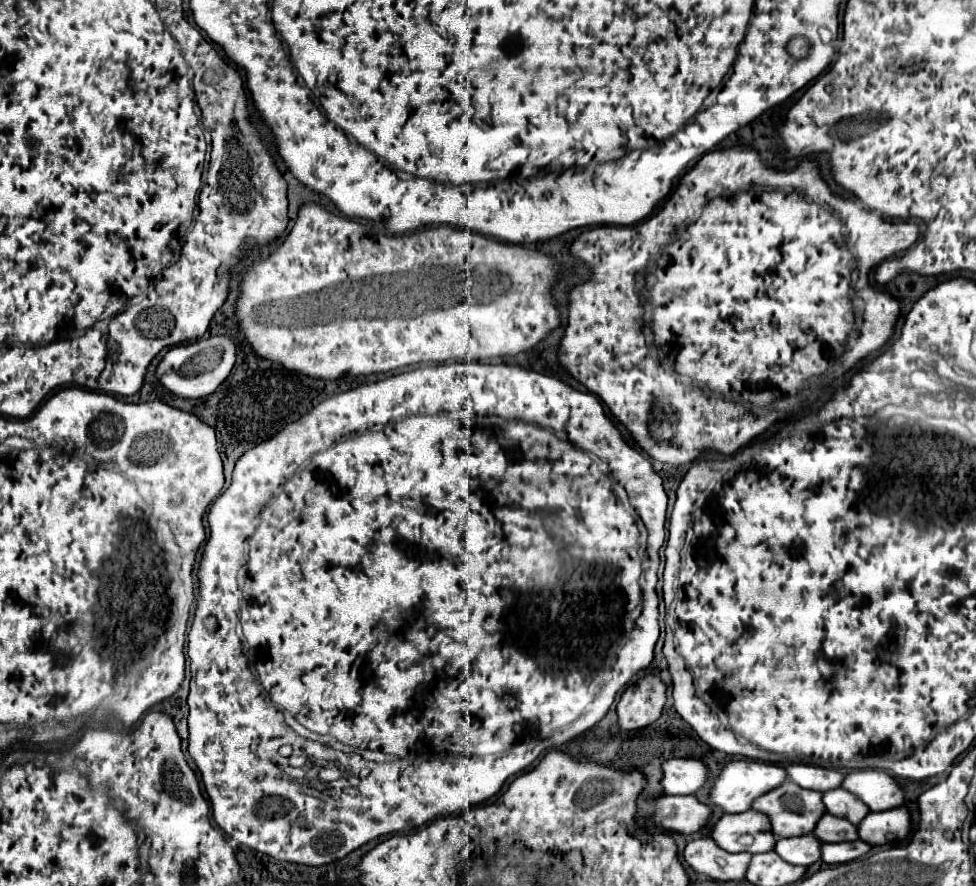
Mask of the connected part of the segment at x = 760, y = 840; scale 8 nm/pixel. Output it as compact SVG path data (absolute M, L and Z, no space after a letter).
M751 809L737 815L723 815L709 829L707 837L729 853L765 853L775 845L775 835L767 831L767 819L755 815Z

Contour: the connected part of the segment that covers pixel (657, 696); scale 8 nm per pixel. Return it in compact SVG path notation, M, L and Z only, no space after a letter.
M647 675L643 679L639 679L635 685L629 685L625 689L625 693L621 695L621 699L617 703L619 729L621 731L633 731L633 729L641 729L641 727L651 725L653 721L659 719L663 703L665 703L665 685L661 683L661 679L657 675Z

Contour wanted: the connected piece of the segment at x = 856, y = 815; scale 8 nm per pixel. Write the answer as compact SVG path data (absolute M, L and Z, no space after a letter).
M841 789L825 791L823 805L825 805L827 813L831 813L835 817L843 817L843 819L851 821L853 825L857 825L869 813L867 807L863 807L859 803L859 799L855 799L855 795L851 795L849 791L841 791Z

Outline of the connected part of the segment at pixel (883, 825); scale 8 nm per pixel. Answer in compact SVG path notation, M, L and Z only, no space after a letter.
M905 807L881 811L881 813L869 813L857 825L859 839L869 845L883 845L889 841L905 839L909 829L911 829L911 819Z

